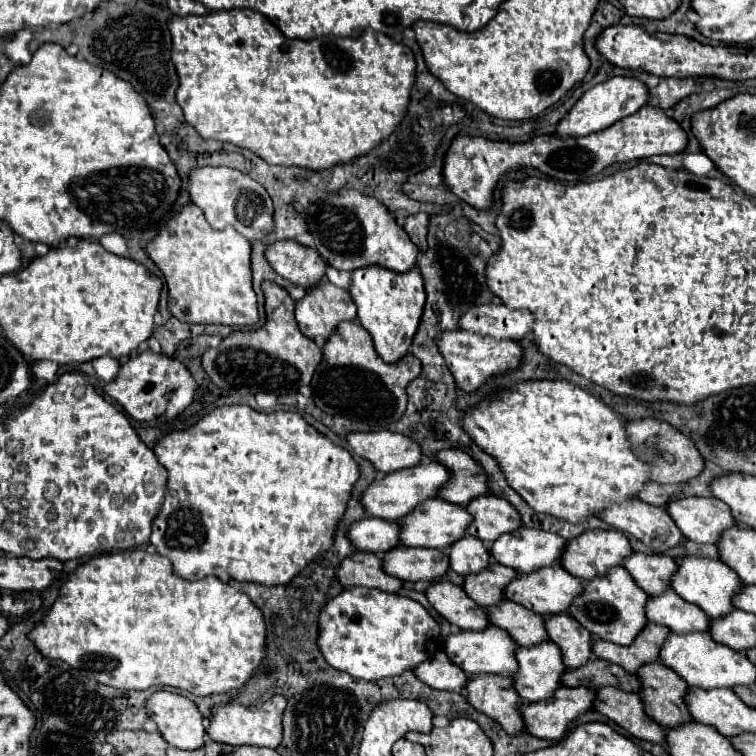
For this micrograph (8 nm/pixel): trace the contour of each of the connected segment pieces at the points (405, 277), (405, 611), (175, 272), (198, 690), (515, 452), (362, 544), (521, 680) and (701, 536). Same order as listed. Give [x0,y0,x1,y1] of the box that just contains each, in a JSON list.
[[350,265,426,363],[320,587,442,681],[146,205,258,325],[30,549,268,695],[464,381,652,523],[348,517,402,553],[512,643,566,701],[666,497,736,543]]

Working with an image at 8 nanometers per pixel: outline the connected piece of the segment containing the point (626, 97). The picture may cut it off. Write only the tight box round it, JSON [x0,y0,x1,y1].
[554,77,648,137]

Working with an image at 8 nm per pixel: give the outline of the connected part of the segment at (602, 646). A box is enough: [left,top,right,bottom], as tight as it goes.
[594,623,670,673]

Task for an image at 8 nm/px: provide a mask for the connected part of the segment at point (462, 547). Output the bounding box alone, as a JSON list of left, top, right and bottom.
[448,535,492,575]

